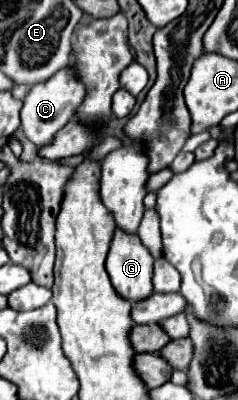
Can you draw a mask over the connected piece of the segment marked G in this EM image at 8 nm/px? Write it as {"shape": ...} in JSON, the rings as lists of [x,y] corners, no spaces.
{"shape":[[[120,228],[114,232],[106,270],[112,286],[116,286],[116,290],[130,302],[148,298],[154,292],[152,262],[154,258],[138,234],[126,234]]]}

